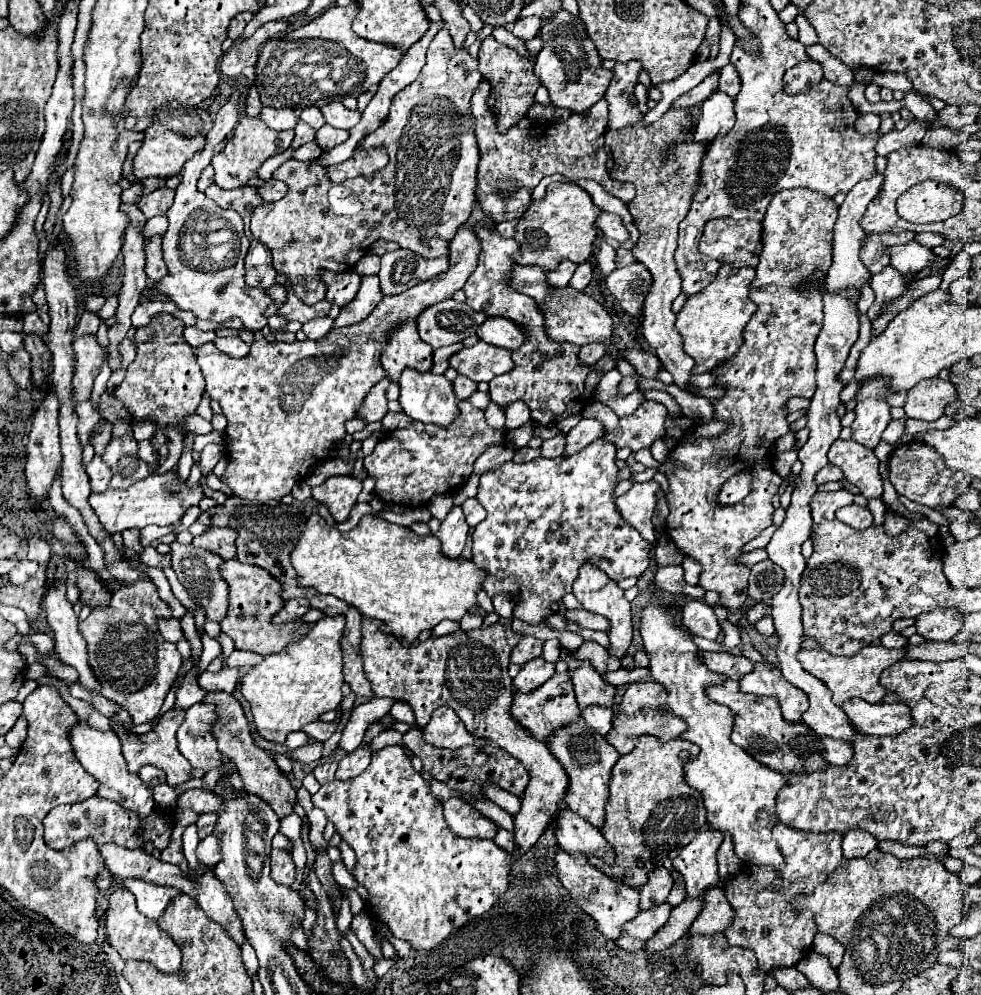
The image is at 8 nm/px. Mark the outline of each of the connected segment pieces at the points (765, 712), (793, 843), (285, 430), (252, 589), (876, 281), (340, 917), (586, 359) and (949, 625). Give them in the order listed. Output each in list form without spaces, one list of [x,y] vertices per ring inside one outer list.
[[[729,678],[721,684],[709,686],[707,694],[713,702],[723,704],[729,710],[733,710],[731,742],[741,746],[757,762],[761,762],[767,768],[777,770],[781,774],[817,772],[825,766],[825,760],[821,756],[819,734],[813,734],[813,730],[809,730],[809,726],[785,722],[781,716],[781,708],[779,708],[777,698],[745,694],[739,690],[739,680],[729,680]]]
[[[777,824],[773,828],[773,834],[787,866],[783,870],[777,870],[773,866],[743,864],[723,888],[735,912],[735,918],[727,926],[723,936],[733,946],[753,950],[761,970],[765,972],[777,966],[795,966],[811,950],[813,938],[817,934],[813,916],[805,912],[795,912],[791,902],[799,894],[811,894],[815,886],[823,884],[829,872],[833,872],[843,860],[841,834],[837,832],[811,834]]]
[[[477,206],[467,224],[451,240],[451,268],[403,294],[383,296],[377,308],[359,324],[331,330],[321,340],[295,340],[291,344],[267,342],[257,332],[253,334],[249,354],[243,358],[231,358],[211,342],[195,348],[197,364],[207,382],[205,392],[221,404],[227,418],[225,448],[229,464],[223,472],[223,482],[231,486],[235,496],[261,504],[281,500],[291,494],[295,482],[305,478],[309,466],[325,458],[341,458],[347,462],[349,446],[341,444],[345,422],[357,416],[371,386],[387,378],[379,356],[387,344],[389,330],[413,322],[427,306],[451,298],[475,270],[479,240],[473,234],[471,222],[487,222],[487,226],[495,228]]]
[[[233,558],[233,560],[225,560],[219,566],[219,574],[229,586],[229,606],[221,622],[221,630],[233,638],[235,650],[249,650],[261,656],[277,654],[289,642],[295,642],[297,638],[303,638],[309,632],[311,624],[305,624],[303,620],[287,622],[281,626],[271,624],[271,618],[283,608],[283,598],[279,596],[281,584],[275,578],[271,578],[265,570],[261,570],[259,566],[241,564],[237,558]]]
[[[889,265],[872,277],[870,286],[876,295],[874,303],[868,310],[868,316],[872,321],[877,317],[882,304],[886,300],[896,299],[904,292],[905,278]]]
[[[343,895],[343,901],[337,914],[336,926],[339,931],[346,931],[350,928],[350,924],[353,918],[351,913],[350,904],[347,895]]]
[[[593,343],[580,348],[579,360],[582,364],[593,365],[607,353],[603,343]]]
[[[933,610],[925,612],[917,618],[917,634],[925,640],[937,640],[937,642],[949,642],[961,628],[961,612],[959,610]]]

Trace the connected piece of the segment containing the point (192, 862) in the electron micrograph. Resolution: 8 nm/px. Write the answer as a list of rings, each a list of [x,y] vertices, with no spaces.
[[[191,824],[187,827],[183,833],[182,837],[182,848],[185,855],[185,860],[187,860],[187,864],[197,876],[203,876],[205,872],[207,872],[207,866],[205,864],[201,864],[199,860],[197,860],[196,848],[200,841],[197,833],[197,828],[195,824]]]

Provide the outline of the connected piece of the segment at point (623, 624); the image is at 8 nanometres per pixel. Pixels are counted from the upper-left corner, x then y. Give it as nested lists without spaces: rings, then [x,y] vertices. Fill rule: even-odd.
[[[583,564],[583,568],[579,570],[579,578],[575,580],[573,584],[573,596],[579,600],[579,604],[587,610],[587,612],[593,612],[593,614],[599,614],[599,616],[605,616],[609,620],[609,646],[607,646],[607,652],[611,656],[617,656],[617,658],[623,658],[629,644],[631,644],[631,632],[633,632],[633,626],[631,626],[631,610],[629,610],[629,602],[627,598],[623,596],[623,590],[617,586],[617,582],[609,580],[609,576],[597,568],[593,568],[591,564]]]

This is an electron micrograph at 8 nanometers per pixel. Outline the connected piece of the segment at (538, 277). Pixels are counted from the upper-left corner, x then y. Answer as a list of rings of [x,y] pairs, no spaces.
[[[515,266],[513,274],[509,274],[509,284],[513,290],[531,296],[535,302],[543,302],[547,298],[549,284],[539,266]]]

